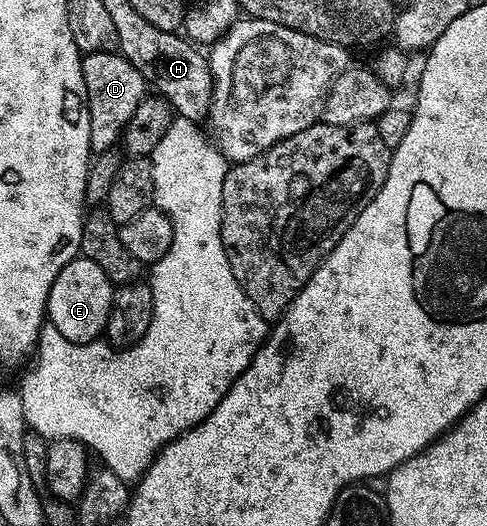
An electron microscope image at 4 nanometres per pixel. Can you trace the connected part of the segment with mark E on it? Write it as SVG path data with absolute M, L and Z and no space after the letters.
M82 254L66 264L57 274L53 286L49 290L47 303L47 320L61 330L61 334L69 342L87 344L90 340L98 340L104 335L109 310L111 309L111 279L89 257Z

